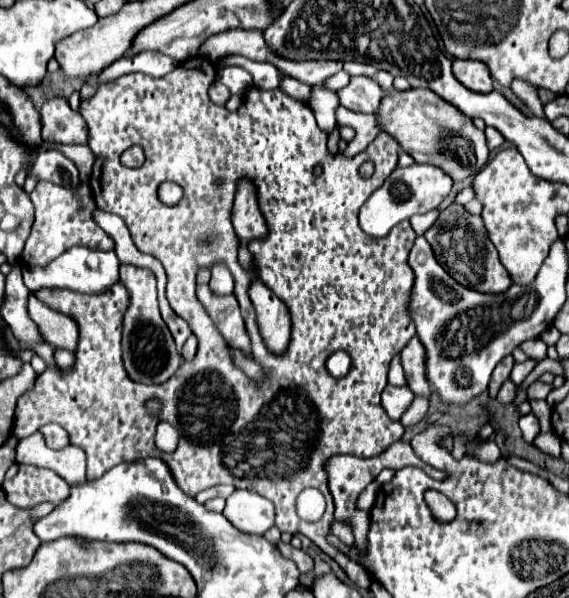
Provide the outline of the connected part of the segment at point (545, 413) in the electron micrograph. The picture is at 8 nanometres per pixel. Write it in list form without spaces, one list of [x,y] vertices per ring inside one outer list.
[[[527,399],[529,403],[531,403],[531,409],[533,409],[533,413],[537,415],[537,419],[539,419],[539,423],[541,423],[541,433],[545,433],[545,431],[549,431],[551,429],[551,407],[545,403],[545,401],[533,401],[533,399]]]

